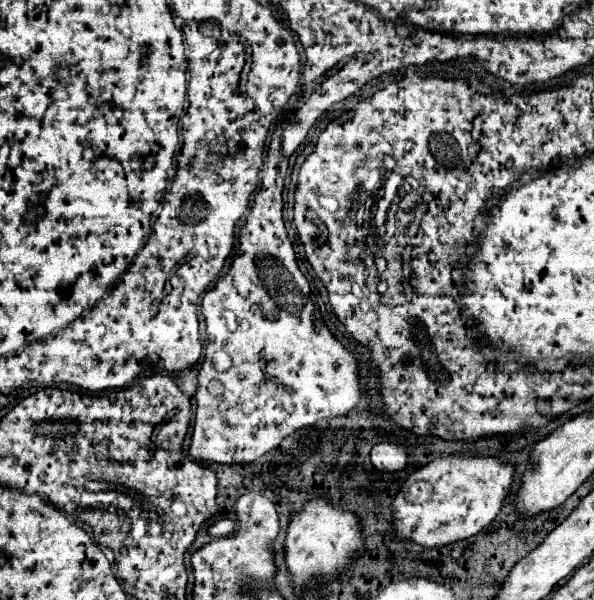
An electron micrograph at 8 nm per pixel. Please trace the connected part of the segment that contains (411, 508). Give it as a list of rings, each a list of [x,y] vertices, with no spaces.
[[[442,456],[426,466],[418,468],[408,476],[402,490],[394,498],[392,518],[396,524],[396,534],[402,540],[412,540],[426,548],[452,544],[478,534],[482,528],[490,526],[500,514],[510,488],[514,482],[514,464],[506,464],[496,456]]]

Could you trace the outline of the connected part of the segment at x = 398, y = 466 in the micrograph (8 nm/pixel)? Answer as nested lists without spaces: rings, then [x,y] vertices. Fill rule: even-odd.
[[[380,442],[370,452],[370,460],[372,460],[374,468],[381,472],[404,470],[408,458],[410,458],[410,454],[398,442]]]

